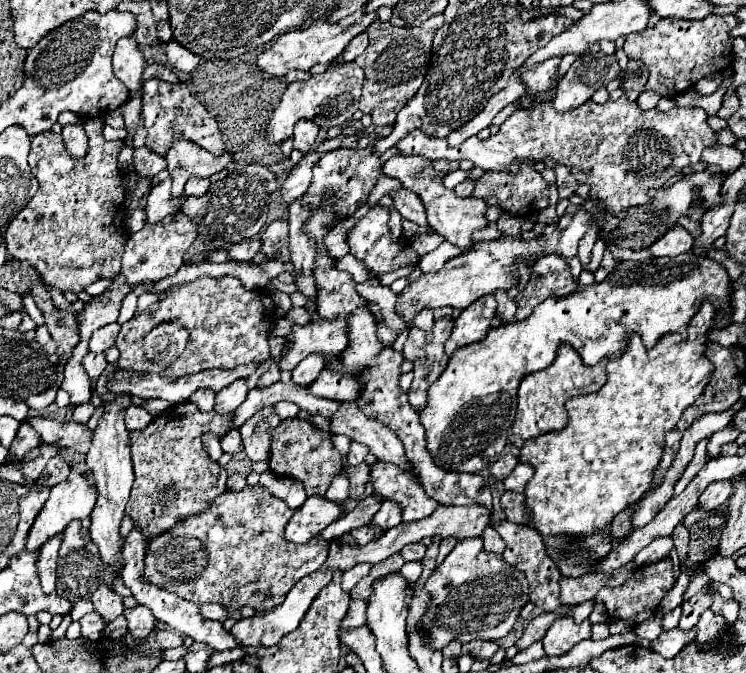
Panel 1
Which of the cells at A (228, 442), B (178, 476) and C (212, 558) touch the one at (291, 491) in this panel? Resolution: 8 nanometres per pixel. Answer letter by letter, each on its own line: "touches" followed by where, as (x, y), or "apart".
A: apart
B: apart
C: touches (277, 496)

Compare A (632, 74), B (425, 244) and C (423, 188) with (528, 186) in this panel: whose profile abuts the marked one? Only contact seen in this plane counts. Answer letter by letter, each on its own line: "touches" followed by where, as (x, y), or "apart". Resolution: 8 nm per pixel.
A: apart
B: apart
C: touches (480, 198)

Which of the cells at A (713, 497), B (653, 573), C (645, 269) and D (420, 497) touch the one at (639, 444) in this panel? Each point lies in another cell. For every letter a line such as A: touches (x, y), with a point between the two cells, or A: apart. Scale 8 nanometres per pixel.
A: apart
B: apart
C: touches (666, 334)
D: apart

